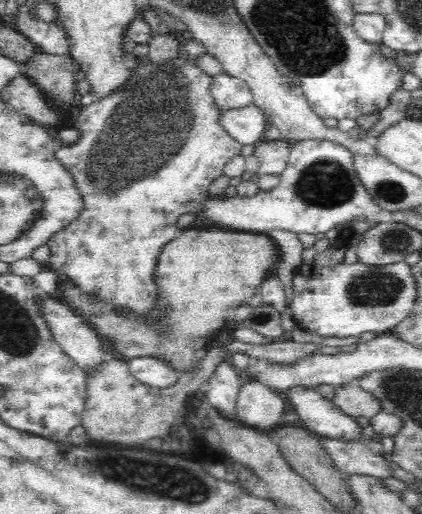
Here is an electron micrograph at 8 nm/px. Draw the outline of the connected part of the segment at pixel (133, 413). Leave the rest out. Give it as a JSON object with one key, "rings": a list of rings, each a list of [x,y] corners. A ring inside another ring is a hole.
{"rings":[[[236,338],[225,348],[210,348],[200,355],[193,370],[181,374],[175,384],[165,388],[148,387],[141,384],[129,372],[126,360],[115,357],[110,362],[99,362],[97,368],[85,370],[85,400],[81,425],[87,431],[89,441],[99,440],[113,446],[139,448],[146,446],[152,438],[163,438],[174,424],[182,421],[187,396],[196,393],[213,376],[214,370],[231,354],[241,352],[252,359],[264,358],[269,362],[295,362],[305,354],[317,352],[314,343],[277,341],[266,345],[243,343]]]}

